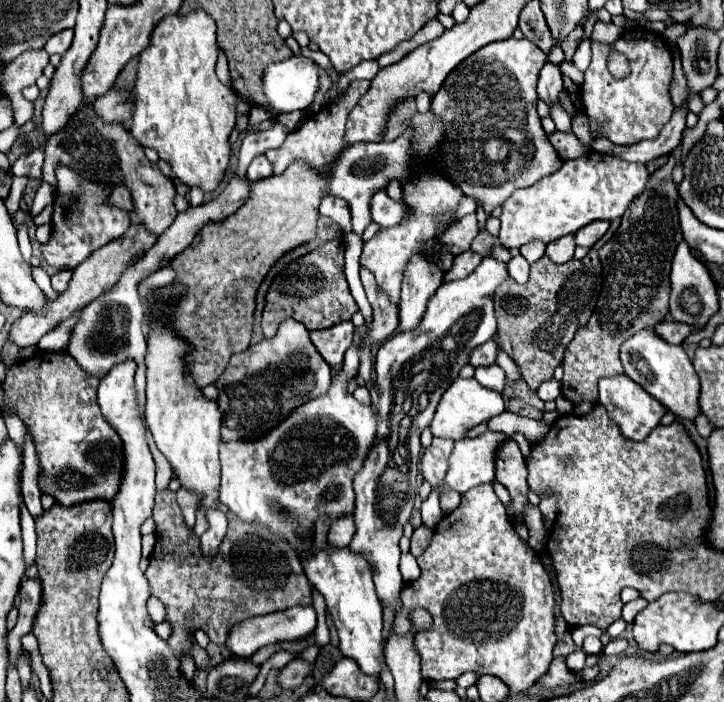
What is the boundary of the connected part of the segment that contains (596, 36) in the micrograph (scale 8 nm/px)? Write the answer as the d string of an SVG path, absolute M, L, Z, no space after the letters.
M596 22L596 26L594 26L594 30L592 30L592 34L590 34L590 42L602 42L602 44L614 44L616 40L618 40L618 36L620 36L620 32L622 32L622 28L618 28L618 26L614 26L614 24L604 24L604 22Z

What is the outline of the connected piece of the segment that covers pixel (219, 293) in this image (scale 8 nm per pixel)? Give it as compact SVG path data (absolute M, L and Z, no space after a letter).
M294 160L294 162L286 168L284 174L280 174L280 176L270 176L270 178L266 178L266 180L252 182L252 194L250 194L250 200L248 200L248 202L246 202L238 212L234 212L232 216L228 216L228 218L222 220L222 222L206 224L206 226L198 232L198 238L194 238L194 242L192 242L184 252L180 252L180 254L172 260L172 268L178 272L176 280L182 282L182 284L186 284L186 286L188 286L188 292L186 292L186 294L178 300L178 304L174 304L174 308L170 310L170 324L176 328L176 332L178 332L182 338L186 338L186 340L192 344L192 352L186 356L186 360L188 360L188 370L192 372L192 376L194 376L198 388L204 388L206 384L216 382L218 376L226 370L230 356L232 356L234 352L244 352L244 350L248 348L248 344L250 344L250 334L252 334L252 326L254 326L256 292L258 292L258 286L262 284L264 276L270 272L270 268L272 268L272 266L274 266L274 264L276 264L284 254L288 254L290 250L294 250L294 248L298 248L298 246L302 246L302 244L306 244L306 242L310 242L310 240L316 238L318 206L320 206L320 200L328 194L328 182L324 180L326 174L328 174L328 170L330 170L328 164L326 164L326 166L320 166L320 168L314 168L314 166L310 166L306 160Z

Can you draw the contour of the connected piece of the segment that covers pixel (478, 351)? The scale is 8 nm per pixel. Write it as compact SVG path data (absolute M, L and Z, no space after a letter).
M488 340L486 344L482 344L472 350L469 364L475 368L492 366L496 362L496 354L498 354L496 342Z

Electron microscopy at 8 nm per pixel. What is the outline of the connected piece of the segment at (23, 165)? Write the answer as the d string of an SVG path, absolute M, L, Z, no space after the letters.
M34 148L30 152L22 155L13 164L12 174L17 177L26 176L32 179L41 179L43 162L44 152L39 148Z

